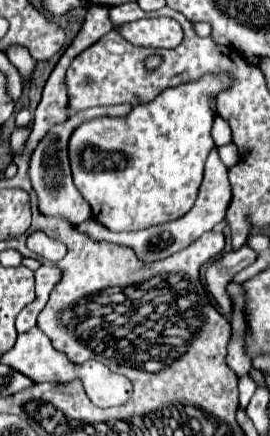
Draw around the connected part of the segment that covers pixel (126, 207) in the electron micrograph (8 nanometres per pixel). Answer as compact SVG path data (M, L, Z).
M227 72L205 74L195 82L163 90L153 104L133 108L125 118L95 118L81 124L69 140L69 160L73 180L83 198L91 204L93 218L111 232L135 232L185 216L197 198L203 164L215 148L215 142L211 140L211 126L215 118L211 100L231 88L231 84L233 82Z

